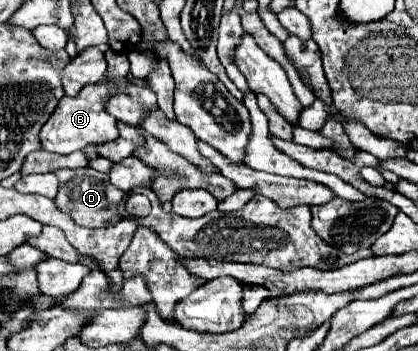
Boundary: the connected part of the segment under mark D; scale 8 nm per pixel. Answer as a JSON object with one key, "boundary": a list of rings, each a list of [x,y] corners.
{"boundary":[[[91,167],[83,169],[65,169],[65,171],[55,171],[59,175],[59,193],[55,197],[57,207],[65,211],[75,223],[81,227],[109,227],[119,223],[123,217],[119,215],[119,203],[125,199],[125,191],[113,187],[109,183],[107,173],[99,173]]]}

